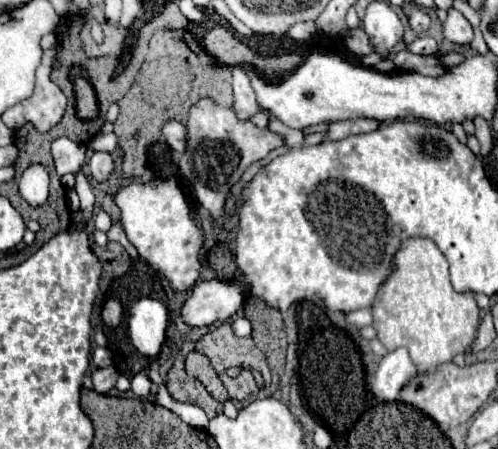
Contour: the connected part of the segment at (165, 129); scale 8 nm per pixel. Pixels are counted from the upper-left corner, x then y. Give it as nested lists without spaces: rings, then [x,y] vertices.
[[[166,121],[162,125],[162,137],[170,145],[170,149],[184,153],[186,149],[186,129],[178,121]]]

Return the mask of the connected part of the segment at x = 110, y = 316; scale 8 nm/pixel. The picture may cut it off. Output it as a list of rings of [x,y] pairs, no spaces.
[[[108,297],[104,307],[102,307],[102,321],[104,325],[108,325],[110,329],[118,329],[120,323],[124,321],[124,307],[122,301],[116,297]]]

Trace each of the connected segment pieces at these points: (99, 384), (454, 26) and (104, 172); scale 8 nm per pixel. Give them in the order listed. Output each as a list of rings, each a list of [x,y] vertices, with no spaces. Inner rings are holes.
[[[106,367],[106,369],[98,369],[94,375],[92,375],[92,381],[94,381],[94,391],[96,393],[102,393],[106,395],[114,385],[116,385],[116,379],[118,379],[118,371],[114,367]]]
[[[448,9],[448,17],[442,23],[442,33],[444,33],[446,41],[456,43],[456,45],[468,45],[474,39],[472,25],[456,9]]]
[[[94,153],[90,159],[90,175],[96,181],[106,181],[114,169],[114,159],[110,153]]]

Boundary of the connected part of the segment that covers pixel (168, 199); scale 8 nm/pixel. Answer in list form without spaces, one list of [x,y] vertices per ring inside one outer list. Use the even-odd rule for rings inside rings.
[[[152,179],[148,183],[128,183],[114,195],[116,205],[122,211],[122,227],[128,241],[136,247],[154,271],[162,271],[178,291],[190,289],[200,273],[198,251],[204,245],[204,235],[196,227],[190,215],[184,193],[176,179]]]

